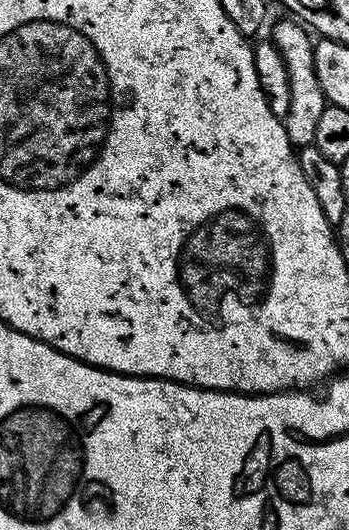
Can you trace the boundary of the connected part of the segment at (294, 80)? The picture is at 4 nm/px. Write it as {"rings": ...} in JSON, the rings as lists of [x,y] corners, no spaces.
{"rings":[[[299,21],[296,22],[277,24],[276,46],[280,49],[281,56],[284,57],[285,68],[288,69],[288,118],[286,114],[288,135],[293,146],[303,148],[315,143],[318,124],[322,121],[322,112],[326,112],[330,103],[323,92],[322,84],[319,83],[318,72],[316,71],[317,43],[314,41],[309,27]]]}

